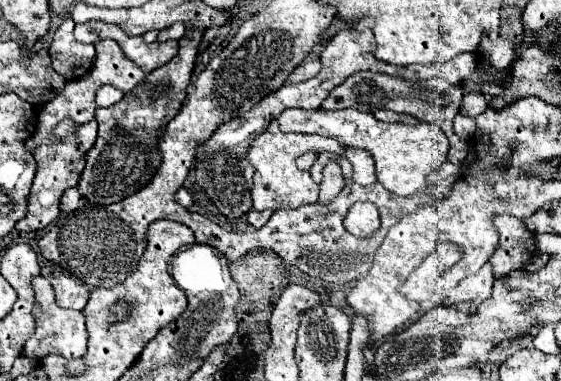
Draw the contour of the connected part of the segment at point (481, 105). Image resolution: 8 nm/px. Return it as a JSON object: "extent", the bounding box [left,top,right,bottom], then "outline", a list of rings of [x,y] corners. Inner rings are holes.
{"extent":[461,93,487,117],"outline":[[[467,93],[461,105],[463,105],[463,113],[467,113],[469,117],[477,117],[487,109],[487,101],[481,93]]]}

